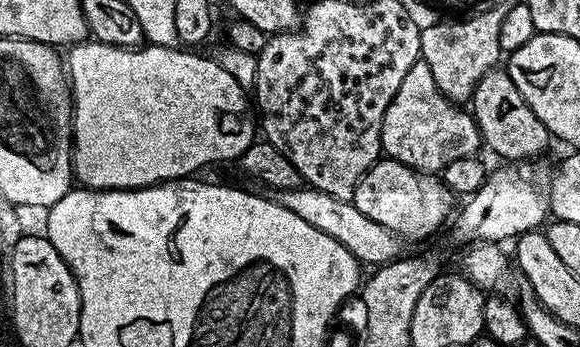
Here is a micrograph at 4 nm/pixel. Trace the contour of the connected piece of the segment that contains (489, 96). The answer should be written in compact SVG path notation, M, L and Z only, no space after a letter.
M495 67L480 79L472 98L472 116L478 123L485 148L491 149L496 156L507 162L530 161L537 153L542 153L552 142L552 136L544 123L537 118L536 112L517 90L507 70Z

